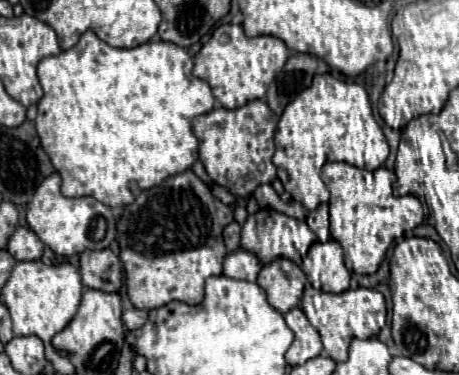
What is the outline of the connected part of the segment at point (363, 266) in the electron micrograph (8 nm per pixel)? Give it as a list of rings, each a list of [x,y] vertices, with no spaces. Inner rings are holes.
[[[329,161],[323,165],[321,177],[331,193],[331,237],[341,243],[345,265],[353,273],[373,275],[395,237],[401,237],[405,231],[411,231],[423,223],[423,205],[417,197],[393,195],[392,185],[396,180],[394,171],[380,167],[370,172],[357,169],[349,163]]]

